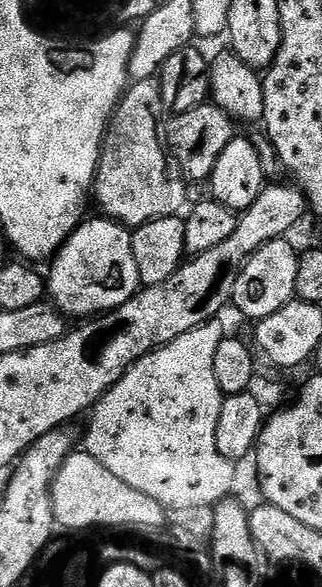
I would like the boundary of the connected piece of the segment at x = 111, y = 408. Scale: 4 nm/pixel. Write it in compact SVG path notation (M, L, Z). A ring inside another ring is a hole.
M215 319L204 323L200 327L188 331L188 335L180 335L180 339L172 339L172 343L144 355L125 373L120 379L120 383L113 385L99 399L88 417L90 426L86 429L85 452L92 454L104 467L108 467L108 471L112 471L112 475L116 475L116 479L124 479L124 483L128 483L128 487L136 487L136 491L144 491L144 495L152 495L152 499L156 499L156 503L166 506L167 510L170 511L180 508L211 508L217 505L218 502L227 500L231 496L234 487L233 471L235 462L224 459L224 455L220 455L220 451L216 451L216 422L220 419L223 396L220 391L220 383L216 383L216 371L212 371L212 366L216 363L216 347L220 347L224 336L224 330L222 330L220 322L221 320Z

